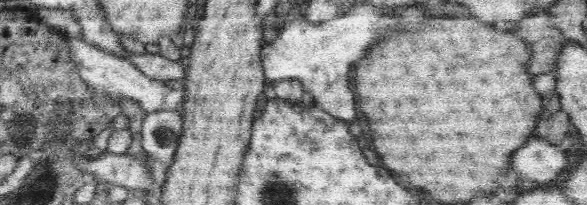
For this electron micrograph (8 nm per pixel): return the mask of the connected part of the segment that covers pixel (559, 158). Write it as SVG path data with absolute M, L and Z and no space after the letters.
M530 138L518 152L514 152L510 170L522 180L546 184L556 180L557 174L567 165L567 151L545 140Z

